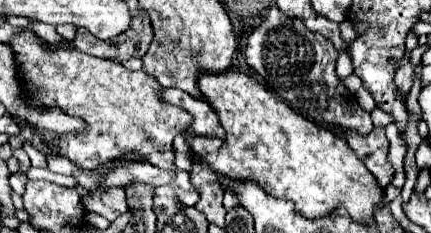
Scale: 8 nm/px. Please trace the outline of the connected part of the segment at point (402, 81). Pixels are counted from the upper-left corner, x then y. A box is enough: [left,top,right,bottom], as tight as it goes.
[395,65,413,105]

